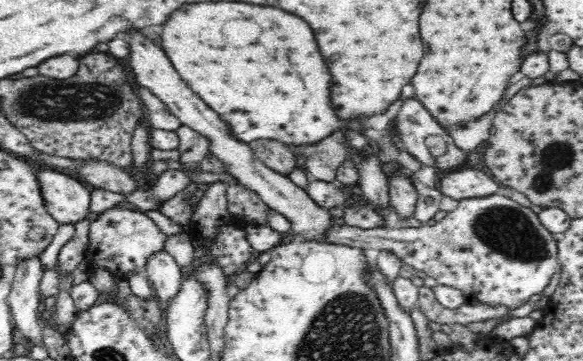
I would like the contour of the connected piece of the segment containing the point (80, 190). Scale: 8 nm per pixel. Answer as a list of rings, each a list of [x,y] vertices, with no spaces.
[[[58,169],[36,171],[39,193],[47,212],[58,223],[77,225],[89,213],[89,189],[78,176]]]

